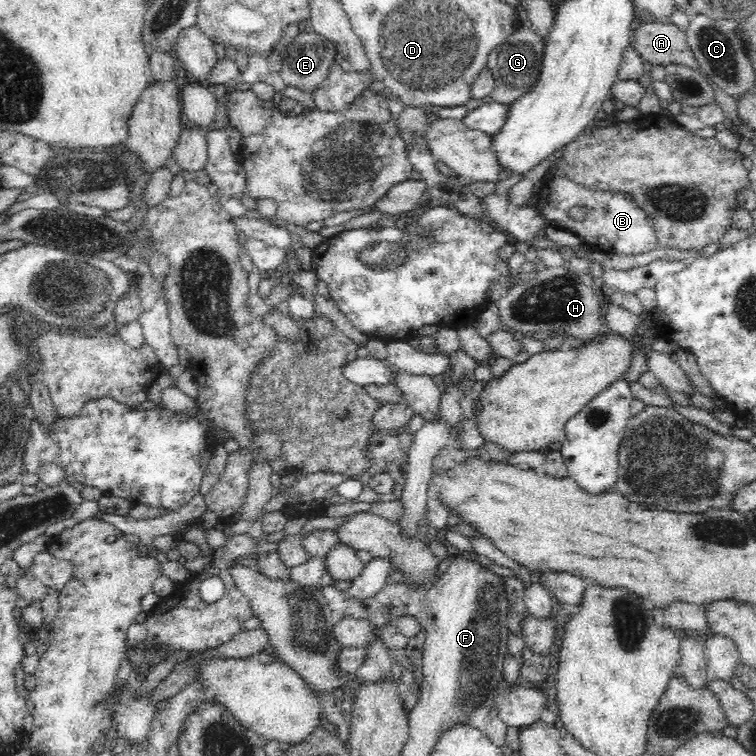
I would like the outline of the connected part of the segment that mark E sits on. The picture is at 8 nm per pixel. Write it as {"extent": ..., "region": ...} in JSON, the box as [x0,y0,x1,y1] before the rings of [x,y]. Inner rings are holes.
{"extent":[280,28,341,93],"region":[[[312,28],[300,31],[282,58],[280,76],[286,86],[312,93],[328,76],[330,66],[334,64],[334,54],[341,57],[336,48],[326,43],[326,37]]]}

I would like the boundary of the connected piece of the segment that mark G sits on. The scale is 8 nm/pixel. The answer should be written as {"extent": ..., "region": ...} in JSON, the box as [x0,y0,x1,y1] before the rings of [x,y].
{"extent":[487,23,545,105],"region":[[[528,23],[517,28],[510,38],[498,45],[489,54],[487,68],[492,71],[495,80],[491,97],[502,105],[512,105],[522,94],[530,92],[541,77],[543,50],[545,49],[544,36],[536,34]]]}

